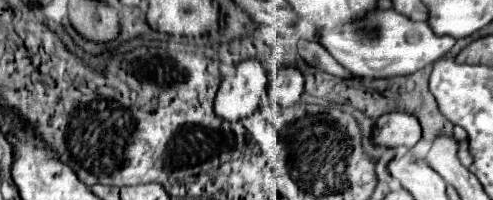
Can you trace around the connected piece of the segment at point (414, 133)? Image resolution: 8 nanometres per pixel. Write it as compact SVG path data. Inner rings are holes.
M386 113L376 121L374 143L382 147L406 147L412 149L422 137L420 123L410 113Z

